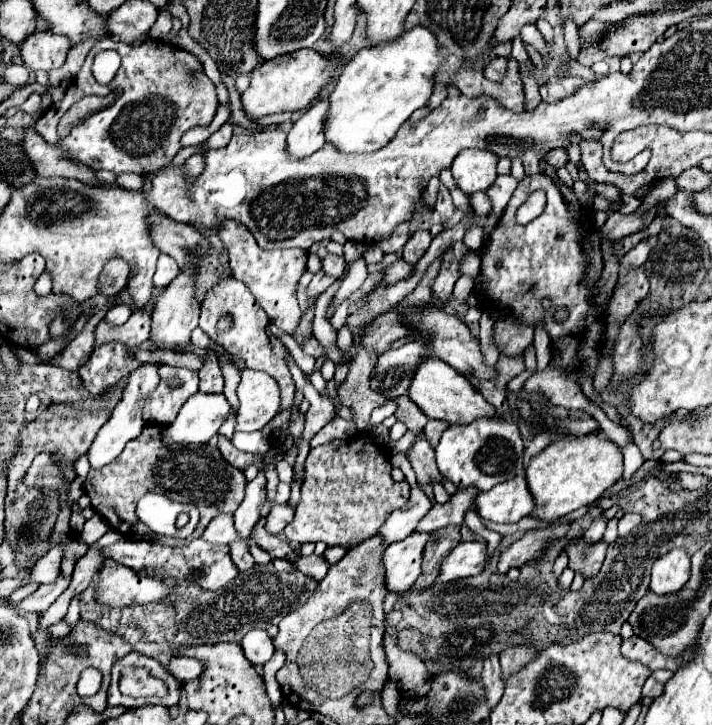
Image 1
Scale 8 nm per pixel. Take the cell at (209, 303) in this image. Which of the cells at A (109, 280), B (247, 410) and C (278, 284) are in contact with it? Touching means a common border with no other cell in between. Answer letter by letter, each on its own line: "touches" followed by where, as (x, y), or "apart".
A: apart
B: touches (273, 379)
C: touches (252, 296)

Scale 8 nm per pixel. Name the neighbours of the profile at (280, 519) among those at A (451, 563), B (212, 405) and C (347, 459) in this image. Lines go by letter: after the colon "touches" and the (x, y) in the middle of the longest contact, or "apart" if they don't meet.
A: apart
B: apart
C: touches (290, 521)

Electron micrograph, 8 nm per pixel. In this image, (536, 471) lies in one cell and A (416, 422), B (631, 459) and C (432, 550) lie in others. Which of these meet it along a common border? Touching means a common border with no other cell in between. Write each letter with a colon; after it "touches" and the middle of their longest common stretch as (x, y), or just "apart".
A: apart
B: touches (623, 462)
C: apart

